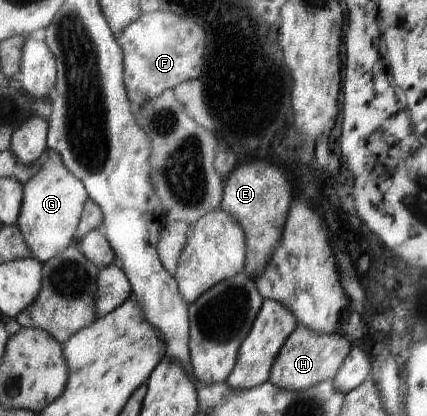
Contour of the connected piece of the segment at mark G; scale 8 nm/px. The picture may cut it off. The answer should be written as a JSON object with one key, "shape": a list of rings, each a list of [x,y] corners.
{"shape":[[[48,149],[34,164],[37,165],[37,174],[24,184],[21,215],[16,224],[33,257],[43,264],[76,243],[75,231],[89,195],[82,182],[66,169],[58,152]]]}

